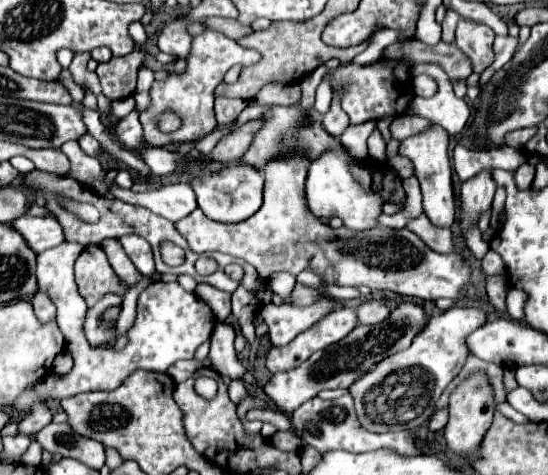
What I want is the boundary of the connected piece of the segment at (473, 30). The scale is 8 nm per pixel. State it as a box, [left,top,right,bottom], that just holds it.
[454,18,495,73]

